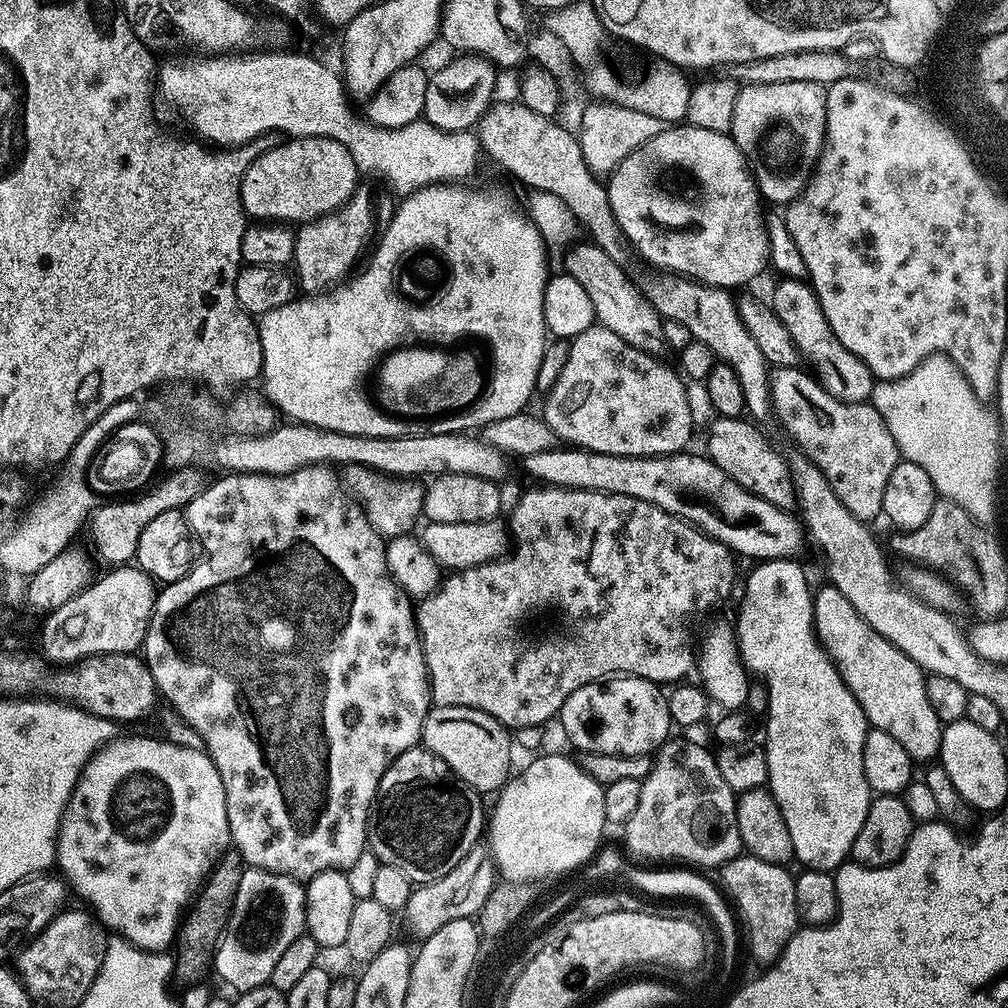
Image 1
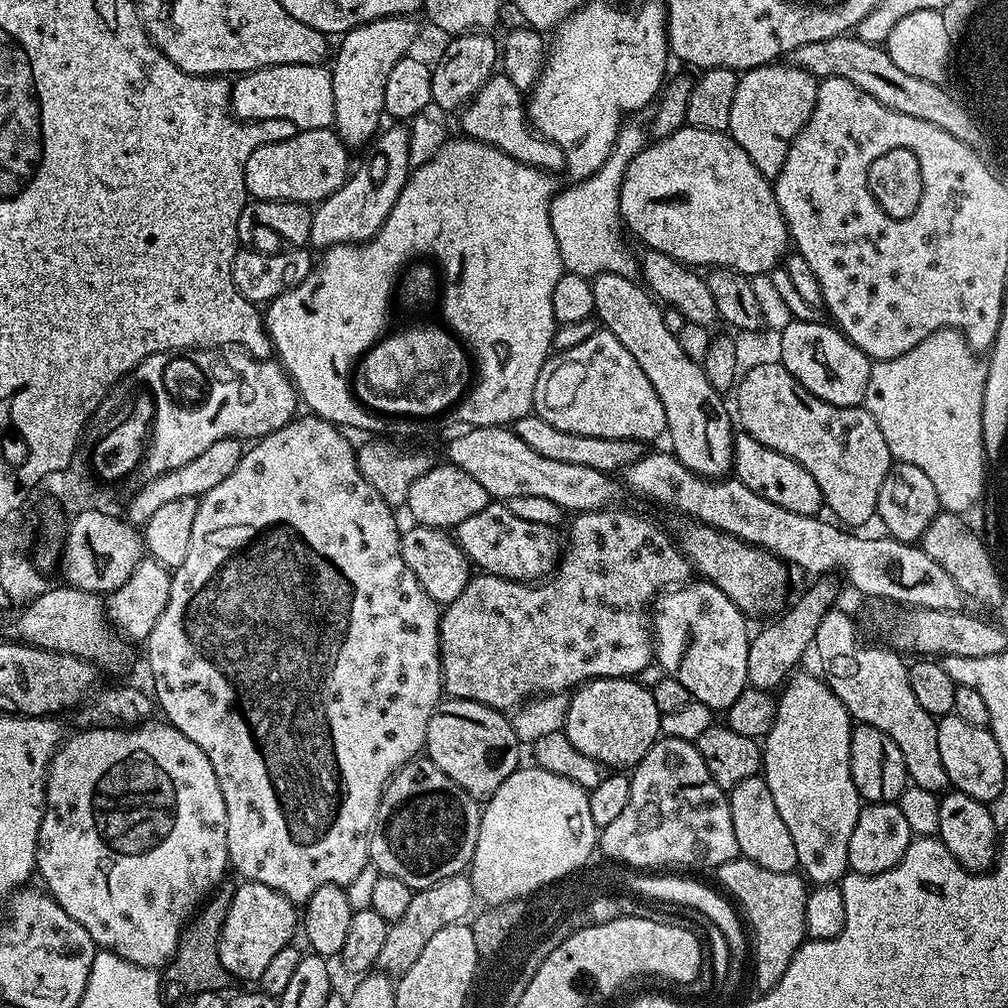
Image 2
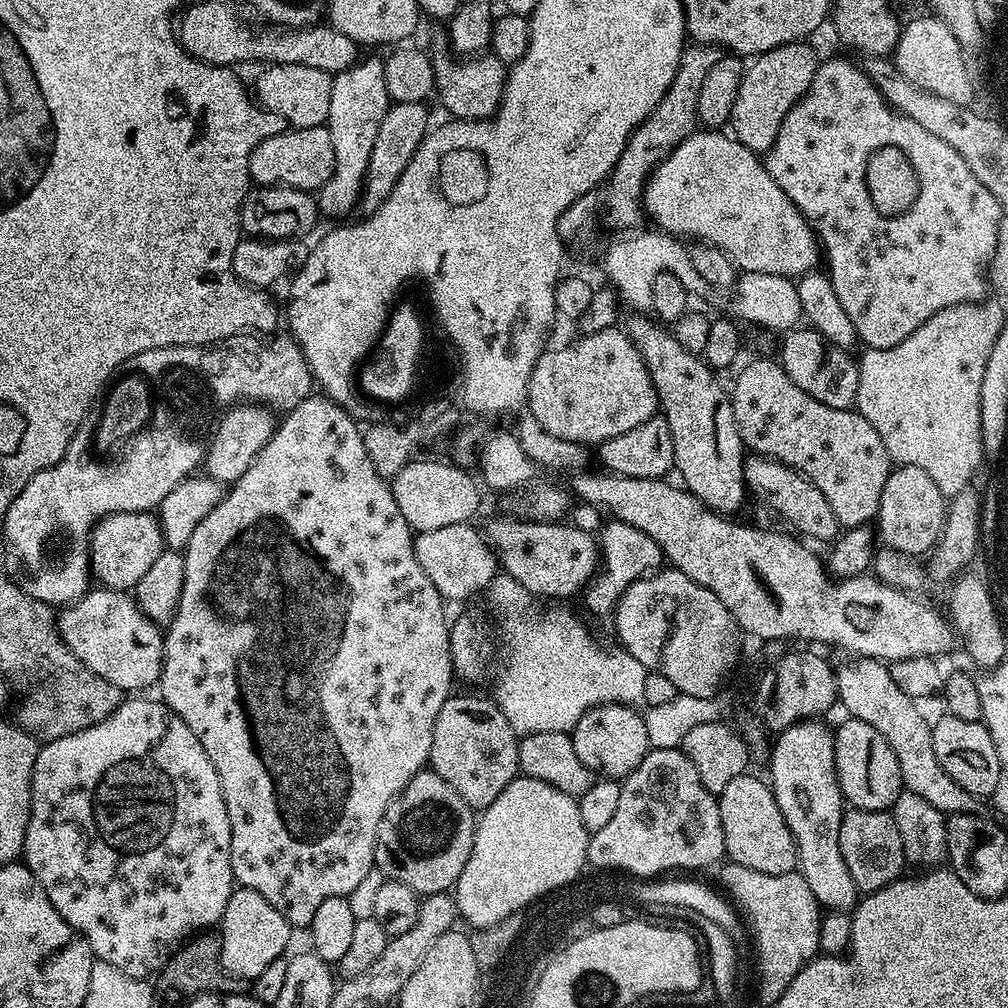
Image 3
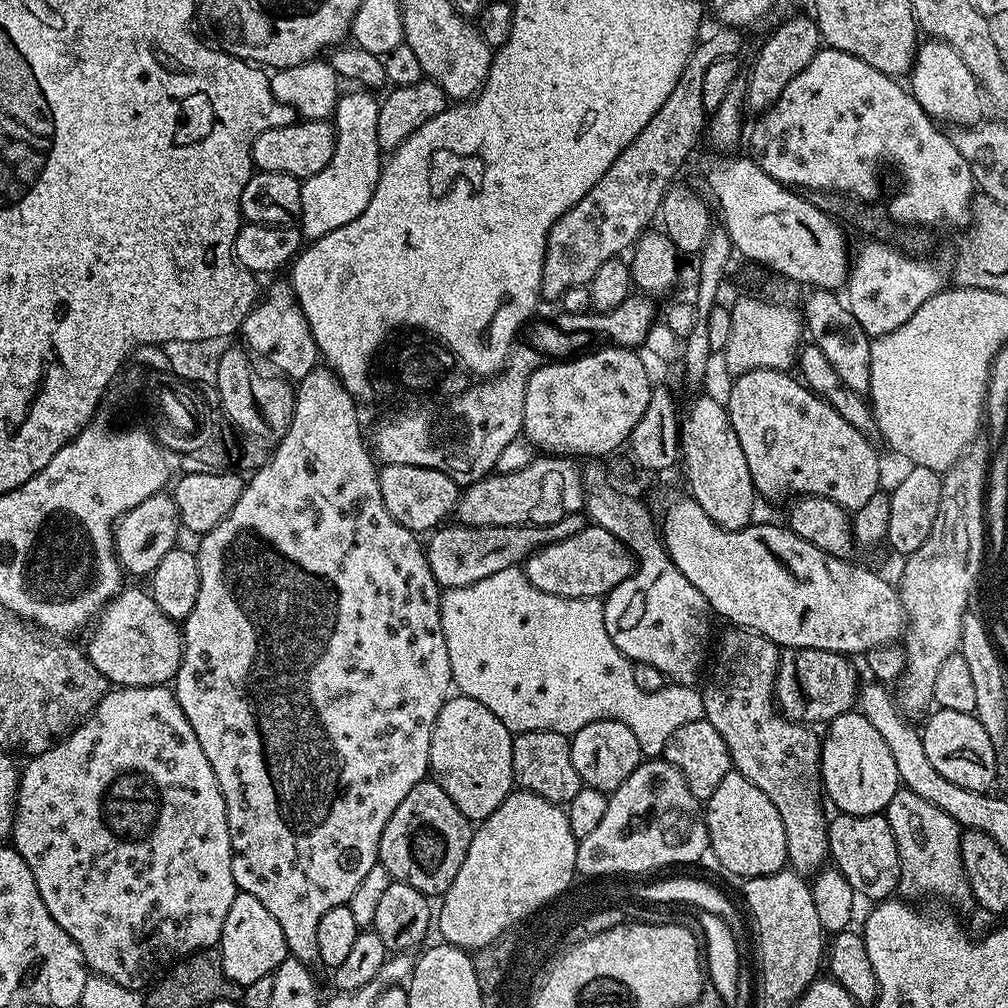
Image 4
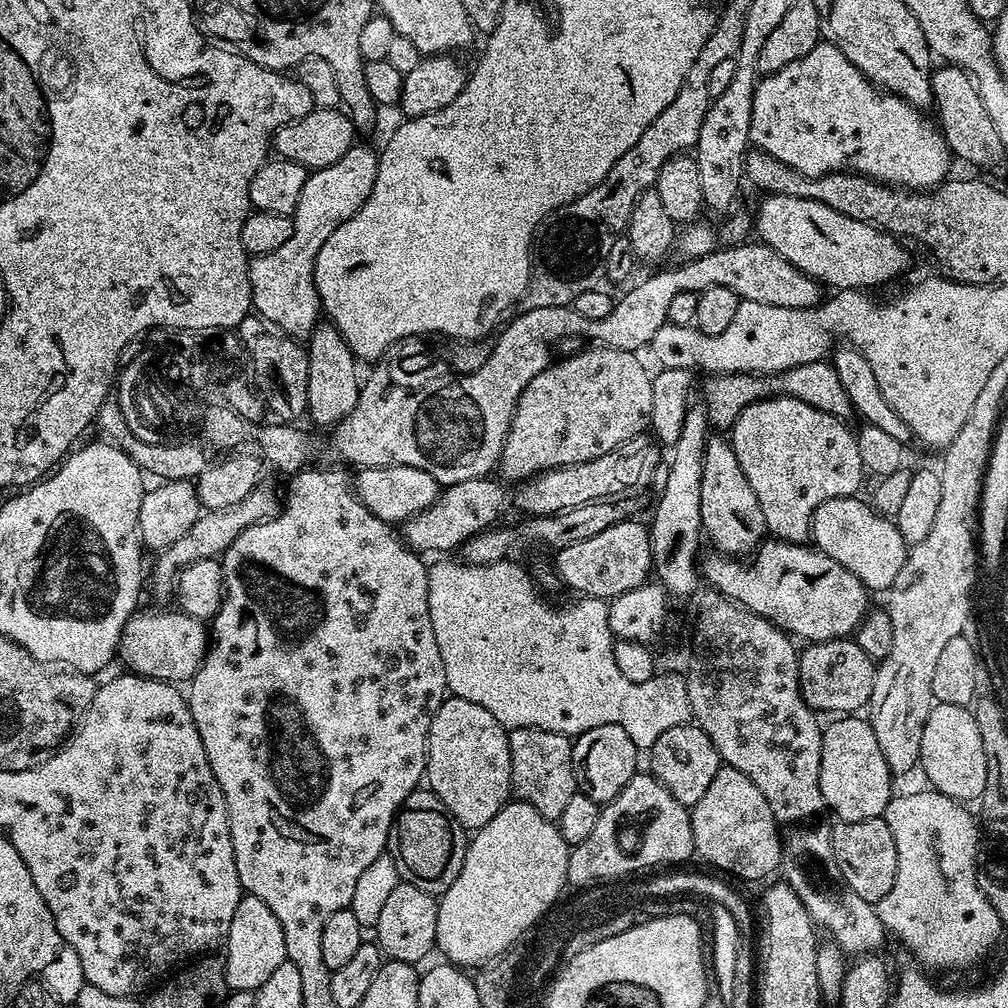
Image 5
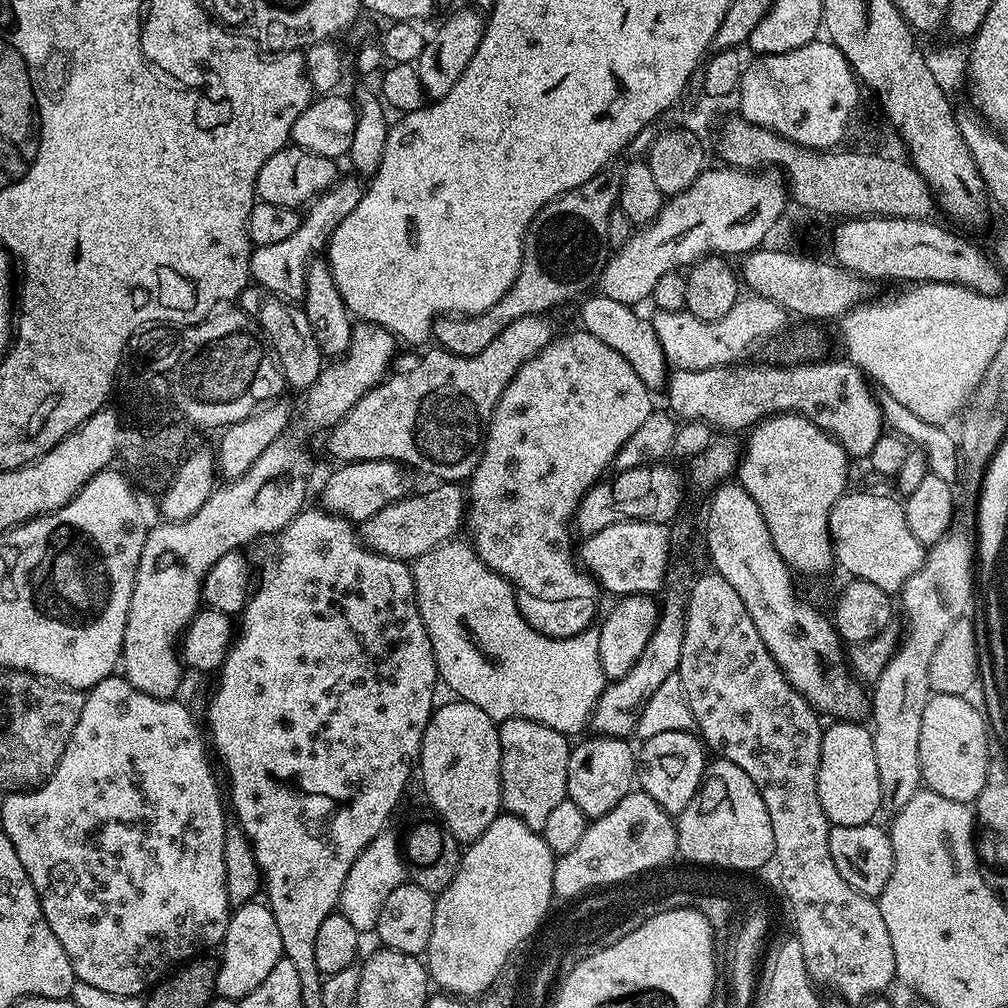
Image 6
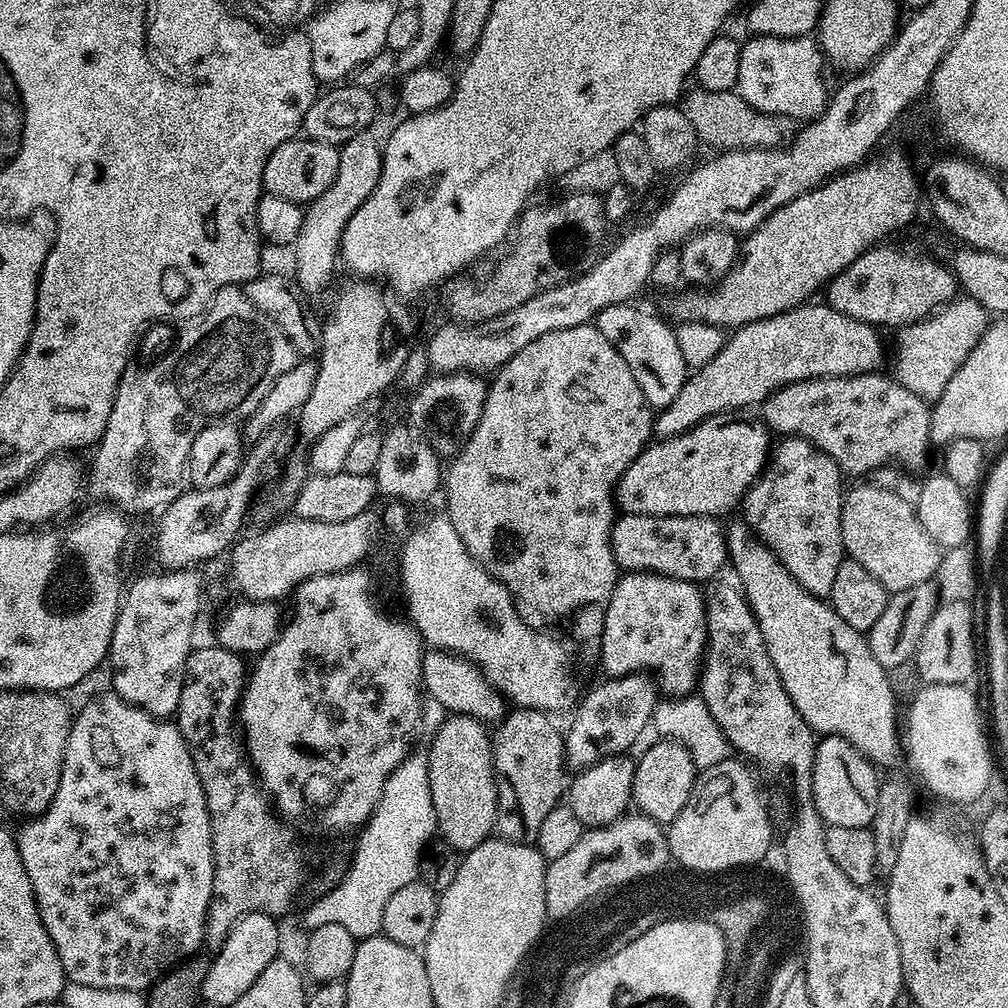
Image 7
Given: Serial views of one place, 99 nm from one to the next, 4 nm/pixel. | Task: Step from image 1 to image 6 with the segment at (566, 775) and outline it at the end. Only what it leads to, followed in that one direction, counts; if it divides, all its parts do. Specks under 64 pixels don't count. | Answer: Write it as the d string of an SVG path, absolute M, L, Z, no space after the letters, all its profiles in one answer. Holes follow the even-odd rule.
M501 814L494 818L494 822L490 822L490 826L486 826L486 830L479 836L474 843L467 845L463 849L460 857L460 865L456 871L456 877L450 882L448 888L443 888L436 896L436 909L434 910L434 930L430 930L430 942L426 953L426 967L431 983L436 984L437 989L443 990L445 993L451 994L457 998L479 998L490 985L500 976L500 971L504 969L500 964L500 960L504 960L505 954L512 948L512 944L520 941L520 936L528 936L528 932L533 926L543 925L548 912L548 907L554 901L554 866L558 857L550 850L550 846L546 846L543 835L539 831L533 831L526 822L519 819L518 816L509 814Z

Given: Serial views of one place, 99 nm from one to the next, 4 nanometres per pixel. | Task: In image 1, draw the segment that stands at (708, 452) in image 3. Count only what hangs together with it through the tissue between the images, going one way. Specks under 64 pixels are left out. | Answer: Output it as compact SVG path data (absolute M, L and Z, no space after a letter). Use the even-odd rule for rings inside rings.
M591 242L583 243L577 243L565 253L562 267L567 275L574 278L574 282L579 282L584 287L586 294L590 294L590 302L594 302L594 314L598 323L606 330L614 330L618 338L638 350L651 354L659 353L659 348L665 347L662 317L654 310L652 303L640 293L636 281L624 273L622 266L613 262L606 250Z

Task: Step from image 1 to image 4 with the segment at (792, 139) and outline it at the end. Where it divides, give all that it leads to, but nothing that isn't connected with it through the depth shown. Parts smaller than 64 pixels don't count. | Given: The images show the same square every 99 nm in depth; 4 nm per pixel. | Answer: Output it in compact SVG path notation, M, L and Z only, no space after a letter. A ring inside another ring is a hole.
M789 15L782 24L778 25L772 33L764 40L764 45L760 48L760 53L756 56L756 61L752 64L752 69L746 72L746 87L744 99L747 107L756 111L756 114L763 114L772 107L772 103L786 90L786 82L794 78L797 74L802 74L806 66L810 66L810 58L819 52L822 47L820 31L815 19L811 15L796 16Z

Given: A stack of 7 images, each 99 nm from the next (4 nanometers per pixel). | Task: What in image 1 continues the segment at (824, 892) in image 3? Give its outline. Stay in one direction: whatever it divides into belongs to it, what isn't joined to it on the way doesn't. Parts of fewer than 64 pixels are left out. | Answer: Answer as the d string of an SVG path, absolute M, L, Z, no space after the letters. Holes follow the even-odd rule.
M799 559L766 560L755 565L756 569L744 584L744 597L736 612L734 637L740 659L749 673L761 672L763 683L769 690L768 737L762 740L768 755L769 792L786 818L790 842L796 851L795 859L804 863L805 869L817 868L832 872L852 855L854 838L870 814L874 799L872 787L866 782L862 750L870 727L862 706L850 694L846 682L829 660L827 652L816 638L812 618L813 589L808 589L808 576Z

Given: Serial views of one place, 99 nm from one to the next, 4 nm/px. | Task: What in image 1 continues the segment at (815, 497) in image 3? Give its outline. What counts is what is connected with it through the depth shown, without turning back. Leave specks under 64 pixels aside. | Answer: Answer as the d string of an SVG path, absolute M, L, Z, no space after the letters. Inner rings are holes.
M716 416L713 421L712 429L708 432L706 456L750 494L764 498L778 508L795 509L798 497L788 469L788 460L780 457L768 445L767 438L751 424L753 421L738 416Z

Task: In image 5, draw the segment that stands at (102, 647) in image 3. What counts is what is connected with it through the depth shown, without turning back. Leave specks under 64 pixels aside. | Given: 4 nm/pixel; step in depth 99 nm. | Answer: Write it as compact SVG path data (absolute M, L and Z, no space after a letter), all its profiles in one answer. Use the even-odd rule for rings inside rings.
M137 610L126 622L124 633L120 638L118 647L119 659L124 659L124 664L129 673L137 676L146 676L149 680L166 680L169 682L191 681L204 655L208 652L210 643L210 628L205 621L194 618L190 614L173 610L173 612L143 612Z

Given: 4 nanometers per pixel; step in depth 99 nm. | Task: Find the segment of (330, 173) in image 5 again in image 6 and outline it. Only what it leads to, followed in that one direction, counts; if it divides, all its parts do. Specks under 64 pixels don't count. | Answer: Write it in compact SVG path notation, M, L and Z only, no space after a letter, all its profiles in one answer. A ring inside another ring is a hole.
M337 179L332 187L321 192L307 205L308 213L306 211L303 213L298 230L294 230L290 238L283 242L274 242L274 246L253 247L250 276L265 293L283 296L289 302L303 301L304 279L308 273L308 265L319 253L316 251L319 248L321 251L327 245L328 239L332 237L332 231L340 225L342 218L346 218L346 214L350 214L364 197L365 185L359 179L356 180Z

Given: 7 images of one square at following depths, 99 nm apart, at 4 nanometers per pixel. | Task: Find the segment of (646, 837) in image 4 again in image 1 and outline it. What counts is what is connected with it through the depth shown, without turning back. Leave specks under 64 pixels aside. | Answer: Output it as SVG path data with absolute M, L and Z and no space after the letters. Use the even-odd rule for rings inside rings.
M669 738L660 745L652 768L642 780L638 806L622 828L624 840L644 862L664 860L660 862L679 862L700 870L719 869L742 852L737 801L737 793L726 786L711 751L708 753L692 740Z

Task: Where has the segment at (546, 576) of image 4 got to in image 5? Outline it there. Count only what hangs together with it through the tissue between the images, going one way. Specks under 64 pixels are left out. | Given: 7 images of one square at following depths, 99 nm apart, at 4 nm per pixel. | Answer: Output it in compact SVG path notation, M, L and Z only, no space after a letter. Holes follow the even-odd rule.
M631 518L606 526L606 530L602 530L602 534L594 534L594 538L561 548L555 556L556 572L561 582L580 592L576 594L581 597L597 596L600 600L618 597L649 583L654 572L647 527Z

